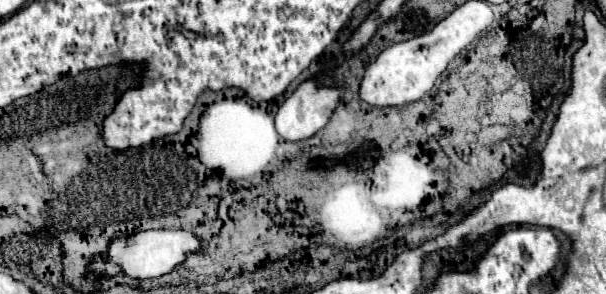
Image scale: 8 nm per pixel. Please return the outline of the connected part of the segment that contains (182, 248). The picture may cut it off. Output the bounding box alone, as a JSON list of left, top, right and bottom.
[89,230,201,278]

